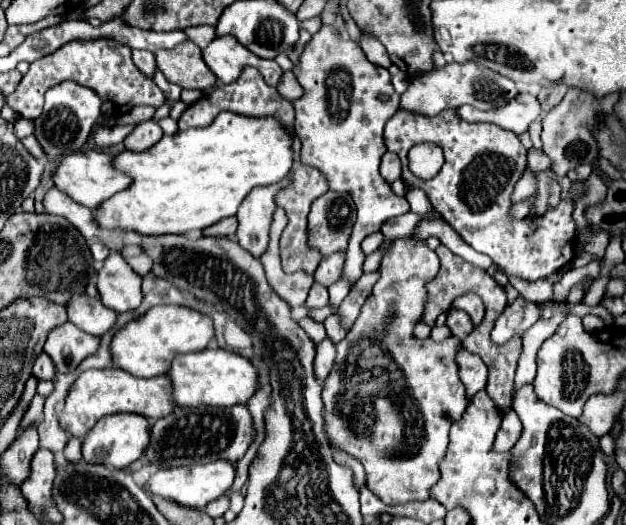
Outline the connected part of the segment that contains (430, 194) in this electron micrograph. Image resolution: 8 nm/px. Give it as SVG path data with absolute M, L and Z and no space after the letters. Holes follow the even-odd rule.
M449 108L449 110L443 110L441 114L437 114L437 116L433 116L433 118L425 118L425 116L419 116L419 114L395 114L389 122L387 122L387 126L385 126L385 144L387 144L387 148L391 150L391 152L395 152L399 158L401 158L401 178L403 178L403 182L407 184L407 186L411 186L411 188L421 188L425 194L427 194L427 198L429 198L429 202L433 204L433 208L437 210L437 214L453 228L453 230L457 230L457 234L469 244L469 246L473 246L475 250L479 250L481 254L487 254L491 260L493 260L493 264L495 266L499 266L505 274L513 274L513 276L519 276L519 278L525 278L525 280L539 280L539 278L549 278L553 272L559 272L559 268L565 268L567 264L571 264L571 260L573 260L573 254L575 254L575 250L573 250L573 238L575 238L575 222L573 222L573 218L571 218L571 212L573 212L573 204L571 202L563 202L561 200L561 204L555 208L555 210L549 210L547 214L543 214L543 216L537 216L537 218L523 218L523 220L511 220L511 218L507 218L507 212L509 212L509 208L511 208L511 192L513 192L513 186L515 186L515 182L521 178L521 174L525 172L525 154L527 154L527 150L521 146L521 142L519 142L519 138L517 138L517 134L513 134L513 132L509 132L509 130L505 130L505 128L501 128L501 126L495 126L495 124L469 124L469 122L465 122L465 120L461 120L459 116L457 116L457 110L455 108ZM417 142L439 142L439 146L443 148L443 152L445 152L445 164L443 164L443 168L439 170L439 174L435 176L435 178L431 178L431 180L419 180L419 178L415 178L411 172L409 172L409 168L407 168L407 150L413 146L413 144L417 144Z

